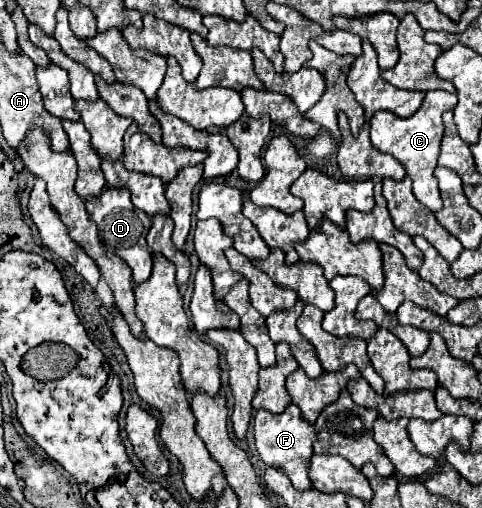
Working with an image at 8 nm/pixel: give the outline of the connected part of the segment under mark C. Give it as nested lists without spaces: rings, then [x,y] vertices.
[[[432,90],[426,94],[422,106],[416,110],[414,116],[410,118],[398,118],[392,112],[382,112],[378,110],[374,114],[374,118],[370,120],[370,140],[372,144],[386,154],[392,154],[398,162],[402,162],[402,166],[406,168],[406,174],[412,178],[414,182],[414,196],[432,212],[442,208],[442,200],[440,200],[440,192],[438,192],[438,182],[434,176],[434,168],[436,168],[436,160],[440,154],[440,142],[442,142],[442,134],[444,134],[444,122],[442,122],[442,114],[446,110],[454,110],[456,106],[456,94],[450,94],[446,90]]]

